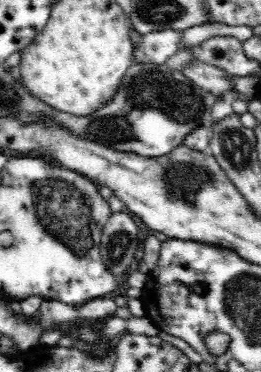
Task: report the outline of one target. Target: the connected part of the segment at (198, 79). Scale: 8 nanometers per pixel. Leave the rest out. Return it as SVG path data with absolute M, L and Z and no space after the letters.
M194 59L181 71L198 87L218 98L227 90L234 90L234 84L230 79L232 74L212 64Z

